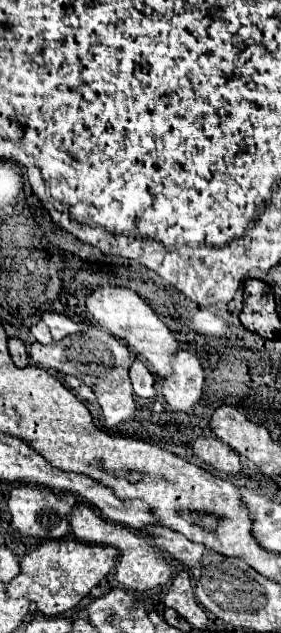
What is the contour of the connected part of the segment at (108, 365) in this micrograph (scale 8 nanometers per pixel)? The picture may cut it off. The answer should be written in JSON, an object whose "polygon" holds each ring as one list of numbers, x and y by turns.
{"polygon":[[93,327,93,329,87,329,73,337,63,337,61,341,51,341,49,345,33,343,29,347,29,355,43,369,73,375,73,377,85,381,97,395,97,403,101,405,107,427,115,427,123,421,129,421,135,415,135,397,133,397,131,381,129,381,129,367,131,367,133,359,129,355,129,349,121,341,111,337,107,331]]}

